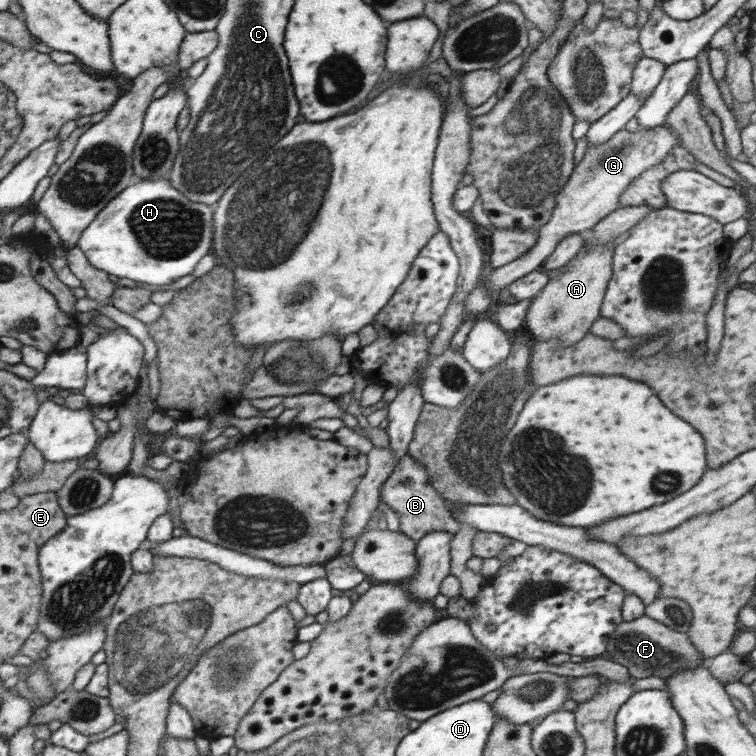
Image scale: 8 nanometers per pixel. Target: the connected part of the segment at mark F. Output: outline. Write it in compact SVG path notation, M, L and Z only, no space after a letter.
M646 614L633 620L622 620L615 625L605 651L607 656L603 656L603 658L625 666L633 678L655 675L665 679L677 671L697 667L705 661L701 652L690 644L686 633L675 632L671 627L649 618Z

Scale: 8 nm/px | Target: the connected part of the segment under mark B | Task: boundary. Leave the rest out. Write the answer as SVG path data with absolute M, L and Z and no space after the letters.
M412 455L405 456L394 466L391 475L380 486L380 498L395 513L399 520L399 531L418 541L431 530L457 532L458 524L451 513L450 506L441 495L437 494L429 484L427 470Z

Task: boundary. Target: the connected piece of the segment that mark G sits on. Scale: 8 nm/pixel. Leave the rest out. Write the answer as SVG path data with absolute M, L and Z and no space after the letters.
M664 124L655 128L637 126L635 132L623 128L603 144L589 146L563 187L563 192L559 192L551 218L537 231L538 240L534 246L514 261L494 268L485 278L490 280L487 288L491 300L496 300L500 290L509 287L514 280L535 271L535 268L544 262L561 240L571 234L589 232L605 215L619 208L619 196L627 186L643 174L643 171L658 166L677 142L678 135Z

